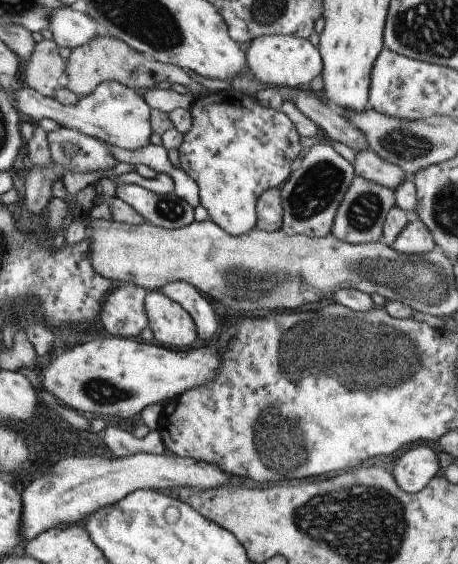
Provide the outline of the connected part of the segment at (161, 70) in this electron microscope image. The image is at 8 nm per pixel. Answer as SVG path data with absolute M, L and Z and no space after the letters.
M101 32L92 36L85 44L70 50L70 56L66 59L65 75L68 77L67 90L70 90L78 97L82 97L92 93L96 86L102 82L114 81L122 82L131 90L137 92L144 91L146 88L151 88L159 81L169 81L171 84L184 85L190 90L187 92L192 99L205 95L208 90L196 83L192 77L189 77L186 72L178 66L172 64L163 64L156 61L154 58L147 57L136 50L133 50L127 43L121 39L115 38Z

